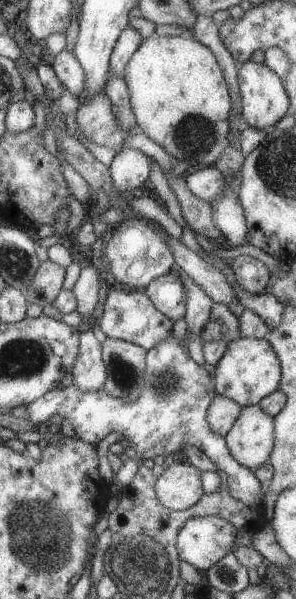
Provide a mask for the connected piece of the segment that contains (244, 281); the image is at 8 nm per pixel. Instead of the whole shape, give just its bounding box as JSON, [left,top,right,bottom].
[231,255,272,294]

